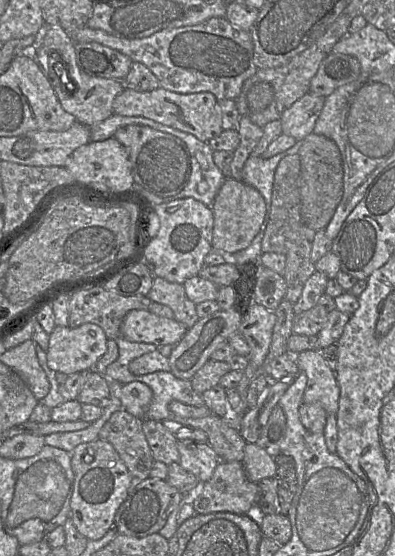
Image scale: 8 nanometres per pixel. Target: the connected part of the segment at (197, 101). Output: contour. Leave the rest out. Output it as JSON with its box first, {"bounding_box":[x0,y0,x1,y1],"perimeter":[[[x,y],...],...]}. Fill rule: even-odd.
{"bounding_box":[113,86,223,142],"perimeter":[[[125,86],[113,101],[113,113],[121,116],[141,116],[209,142],[223,131],[217,98],[210,92],[181,94],[159,87],[140,92]]]}

